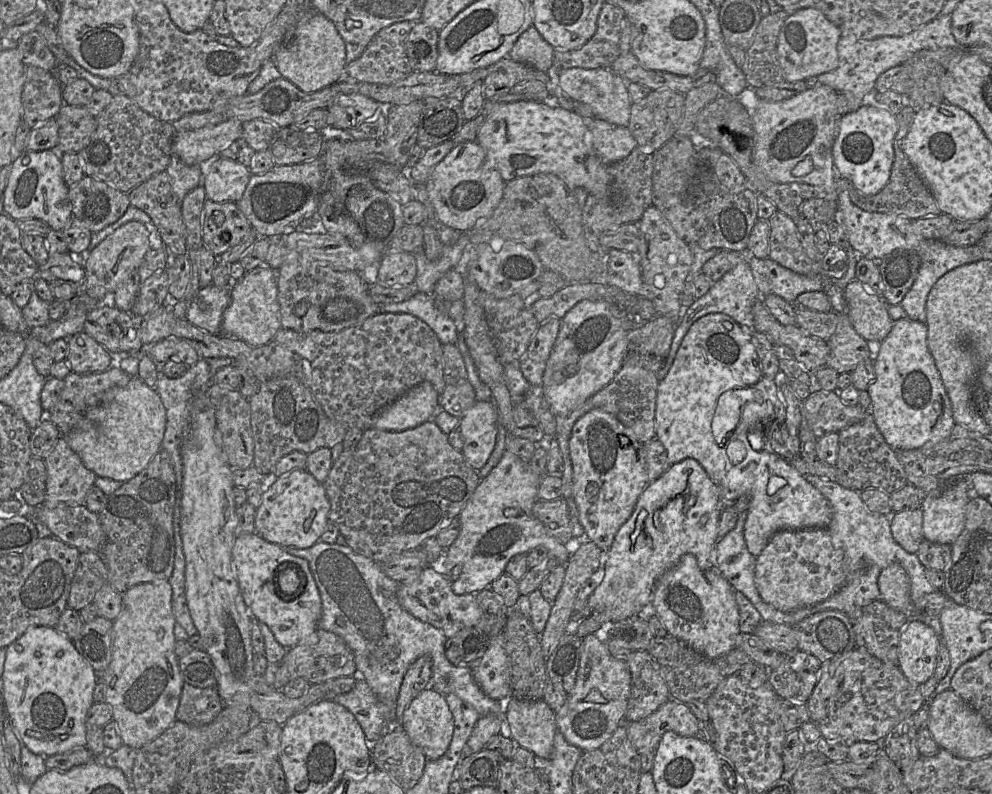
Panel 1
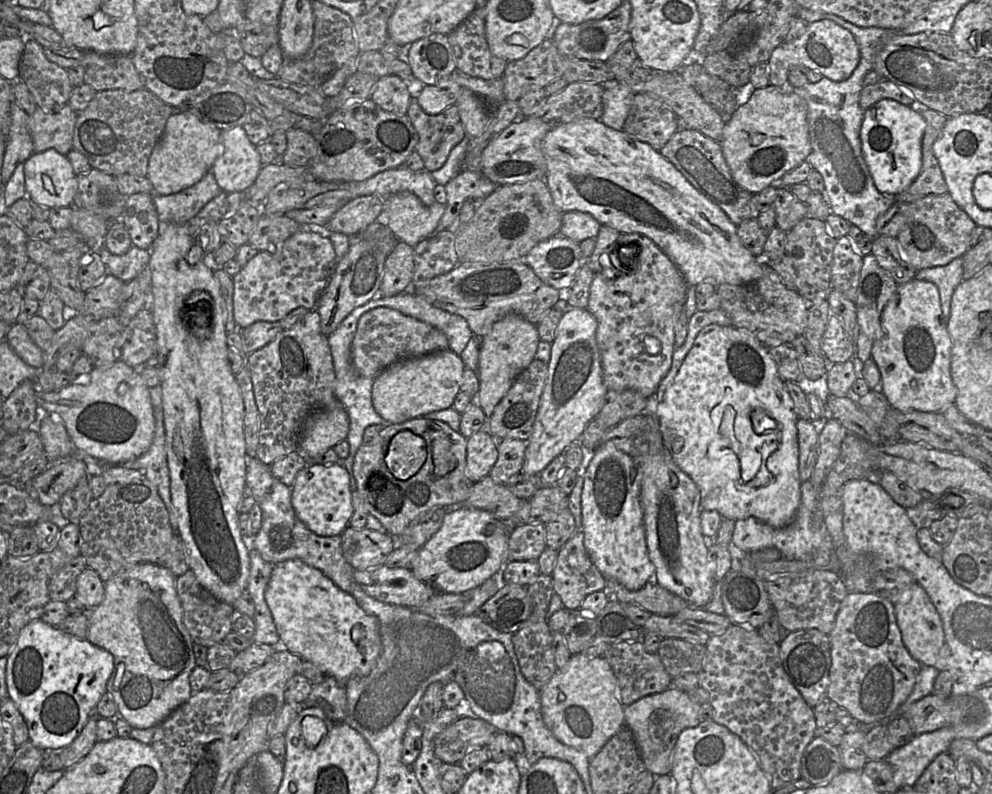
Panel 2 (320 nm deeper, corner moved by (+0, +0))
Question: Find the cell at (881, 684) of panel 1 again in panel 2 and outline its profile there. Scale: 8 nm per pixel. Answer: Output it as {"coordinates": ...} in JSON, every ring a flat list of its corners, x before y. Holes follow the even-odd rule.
{"coordinates":[[874,591,848,592,828,636,831,667,826,696,838,706,845,708,860,723,878,724,894,717,898,707,912,692,921,671,921,663,910,655,902,642,896,621,895,604]]}

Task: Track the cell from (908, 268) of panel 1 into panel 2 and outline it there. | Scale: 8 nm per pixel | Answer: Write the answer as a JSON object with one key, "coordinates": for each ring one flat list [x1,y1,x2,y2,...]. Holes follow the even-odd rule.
{"coordinates":[[947,192,930,194,908,204,908,218,897,236,901,251,916,271,945,266,967,251,976,224]]}

